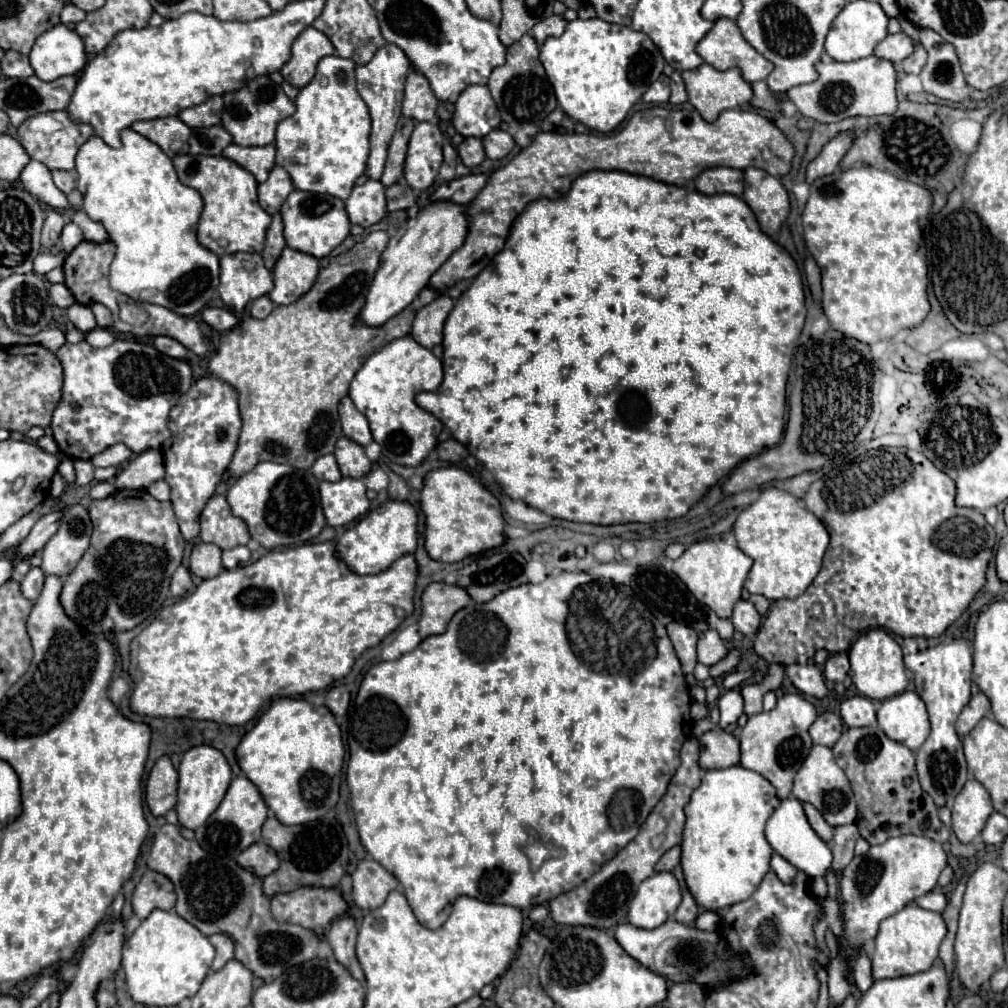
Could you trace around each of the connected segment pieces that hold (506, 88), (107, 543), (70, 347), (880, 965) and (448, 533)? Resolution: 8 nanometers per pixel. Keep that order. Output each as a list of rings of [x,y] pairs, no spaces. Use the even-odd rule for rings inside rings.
[[[524,34],[518,42],[508,46],[506,64],[492,70],[488,88],[500,110],[502,120],[508,122],[512,128],[518,124],[524,124],[524,122],[532,122],[532,124],[540,126],[540,122],[558,106],[554,90],[538,60],[538,44],[530,34]]]
[[[118,490],[104,500],[92,500],[88,512],[94,524],[92,542],[64,582],[60,594],[62,608],[72,622],[78,622],[78,626],[90,630],[92,634],[106,634],[106,630],[116,634],[132,630],[164,604],[170,578],[182,564],[182,536],[178,534],[172,504],[154,500],[146,490]]]
[[[122,338],[114,340],[114,344],[106,348],[94,348],[86,340],[78,344],[64,344],[56,352],[56,356],[64,368],[64,386],[62,398],[54,408],[50,428],[64,456],[72,460],[90,460],[92,456],[104,452],[118,442],[126,444],[134,454],[140,454],[150,448],[160,450],[162,444],[170,438],[170,410],[178,404],[178,398],[192,384],[192,368],[186,360],[174,360],[160,354],[154,346]]]
[[[916,904],[904,906],[900,912],[880,922],[880,930],[876,934],[876,944],[872,952],[872,976],[876,980],[882,980],[926,972],[938,958],[938,948],[944,936],[946,924],[938,912],[924,910]]]
[[[444,466],[424,476],[420,506],[426,516],[424,548],[432,560],[460,562],[468,556],[504,544],[504,518],[500,502],[460,466]]]

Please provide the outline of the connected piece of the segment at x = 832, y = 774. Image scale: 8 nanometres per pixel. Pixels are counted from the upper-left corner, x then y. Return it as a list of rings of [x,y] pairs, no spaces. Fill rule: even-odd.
[[[812,746],[810,754],[806,756],[806,762],[802,764],[802,768],[794,778],[792,794],[800,802],[810,802],[818,812],[822,812],[822,816],[830,826],[844,826],[856,820],[856,800],[850,790],[850,782],[844,770],[836,764],[832,750],[826,746]]]

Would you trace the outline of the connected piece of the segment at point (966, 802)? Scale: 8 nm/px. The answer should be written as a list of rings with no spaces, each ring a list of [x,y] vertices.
[[[974,778],[958,792],[952,806],[952,830],[960,842],[972,842],[984,828],[988,816],[994,812],[988,790]]]

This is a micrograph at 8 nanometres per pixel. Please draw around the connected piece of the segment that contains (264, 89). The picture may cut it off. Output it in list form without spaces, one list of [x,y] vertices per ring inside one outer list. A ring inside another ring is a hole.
[[[268,76],[252,78],[238,92],[228,92],[222,98],[224,98],[222,126],[232,134],[234,144],[238,144],[238,146],[266,146],[266,144],[272,144],[274,142],[274,130],[276,130],[278,122],[292,116],[294,110],[296,110],[294,102]]]

